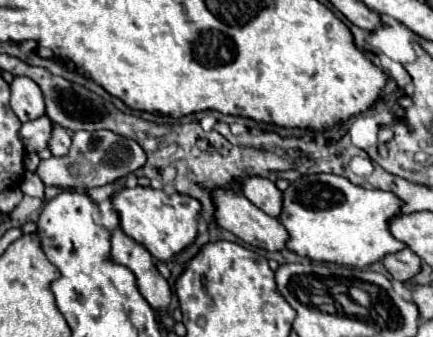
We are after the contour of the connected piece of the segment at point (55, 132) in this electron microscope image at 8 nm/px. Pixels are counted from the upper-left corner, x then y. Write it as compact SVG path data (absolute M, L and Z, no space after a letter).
M52 124L52 136L50 136L48 148L54 156L66 156L70 148L70 132L60 124Z

